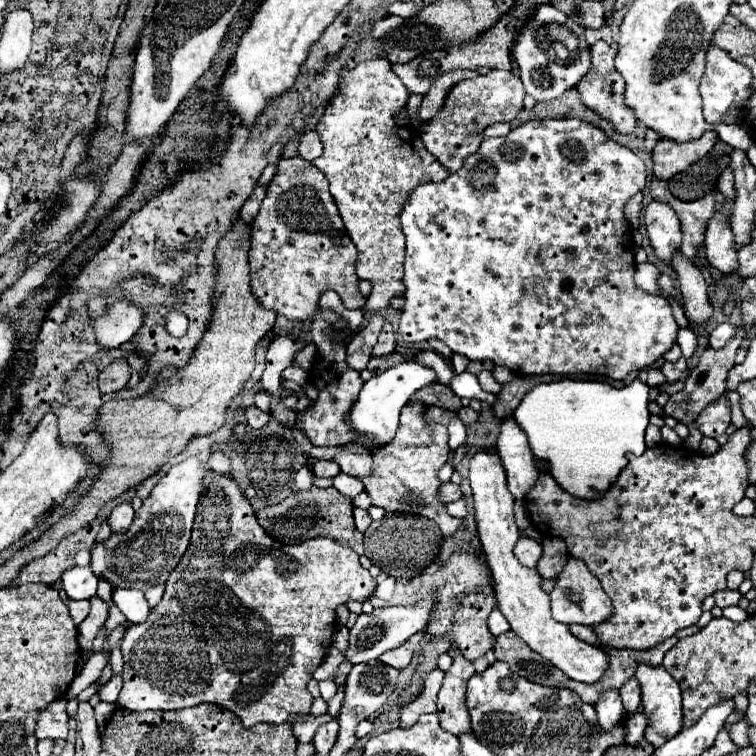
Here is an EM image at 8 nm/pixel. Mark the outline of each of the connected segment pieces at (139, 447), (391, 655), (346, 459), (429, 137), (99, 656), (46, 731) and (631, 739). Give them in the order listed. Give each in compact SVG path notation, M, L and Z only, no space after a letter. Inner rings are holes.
M236 217L226 235L218 241L218 285L214 315L190 363L182 371L162 373L154 389L142 399L106 401L100 407L96 431L102 433L110 445L110 457L102 465L102 473L68 515L54 523L34 543L18 549L12 557L24 557L24 563L30 563L40 555L50 553L60 539L92 523L108 499L118 497L126 489L138 485L146 477L154 475L158 467L164 465L172 455L182 453L192 437L206 435L222 427L228 403L242 391L246 379L254 371L254 351L258 341L272 331L276 321L276 313L264 309L250 291L250 229L250 221Z
M416 633L416 635L412 635L402 647L396 647L396 649L392 649L392 651L386 651L386 653L382 653L380 655L380 661L384 663L384 665L390 665L390 667L396 667L396 669L402 669L402 667L406 667L408 663L410 663L410 659L412 659L412 655L414 655L414 647L418 645L418 641L420 641L420 637L422 637L422 633Z
M312 447L310 457L332 459L340 465L340 469L346 475L352 477L370 475L370 463L372 463L370 453L352 453L352 451L344 451L344 447Z
M494 69L488 75L478 75L472 79L458 81L448 91L442 109L430 121L426 121L416 129L420 131L424 147L438 159L442 167L454 173L462 167L464 157L478 151L486 127L500 121L512 121L520 113L524 95L526 91L522 87L522 81L516 77L514 71Z
M102 651L100 653L94 653L94 655L90 653L84 669L80 671L80 675L74 677L70 689L66 691L66 699L68 701L70 699L76 699L84 689L88 689L92 683L96 683L98 677L100 677L100 673L102 673L102 669L104 669L104 665L106 665L106 655Z
M56 699L40 709L36 721L36 737L38 739L66 739L68 737L68 715L66 715L66 699Z
M638 711L634 715L630 715L626 719L626 729L628 729L628 735L626 735L626 743L628 745L634 745L638 743L638 739L644 737L644 729L648 725L648 717L644 711Z

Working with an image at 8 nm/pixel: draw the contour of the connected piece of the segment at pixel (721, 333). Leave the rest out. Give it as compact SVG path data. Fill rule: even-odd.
M730 323L718 325L718 327L710 333L710 347L712 347L712 349L722 349L722 347L728 343L728 339L734 335L734 331L736 331L736 327L730 325Z

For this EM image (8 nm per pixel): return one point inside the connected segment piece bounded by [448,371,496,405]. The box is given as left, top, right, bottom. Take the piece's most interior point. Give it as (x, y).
(464, 385)

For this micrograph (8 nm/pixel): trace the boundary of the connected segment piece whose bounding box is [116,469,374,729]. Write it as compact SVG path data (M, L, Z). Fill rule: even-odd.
M210 469L196 507L190 547L166 581L162 595L166 599L154 607L152 619L132 625L122 639L124 687L116 705L130 711L172 711L214 703L240 717L246 729L258 723L280 725L296 715L308 715L314 697L306 685L330 649L336 607L352 599L366 601L372 591L374 581L360 565L356 551L330 537L298 545L274 541L258 525L256 513L234 477Z

